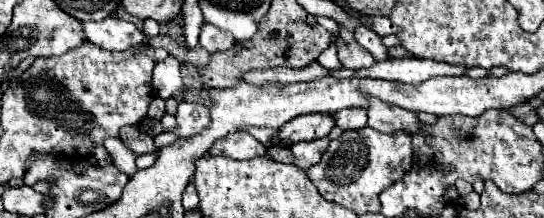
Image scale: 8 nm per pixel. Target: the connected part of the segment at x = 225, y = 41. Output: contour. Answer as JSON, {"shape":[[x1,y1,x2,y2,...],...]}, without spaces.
{"shape":[[204,23,202,31,200,31,200,45,208,51,208,53,216,53,216,51,226,51,234,45,234,37,226,35,226,31,218,31,218,27,214,27,212,23]]}

